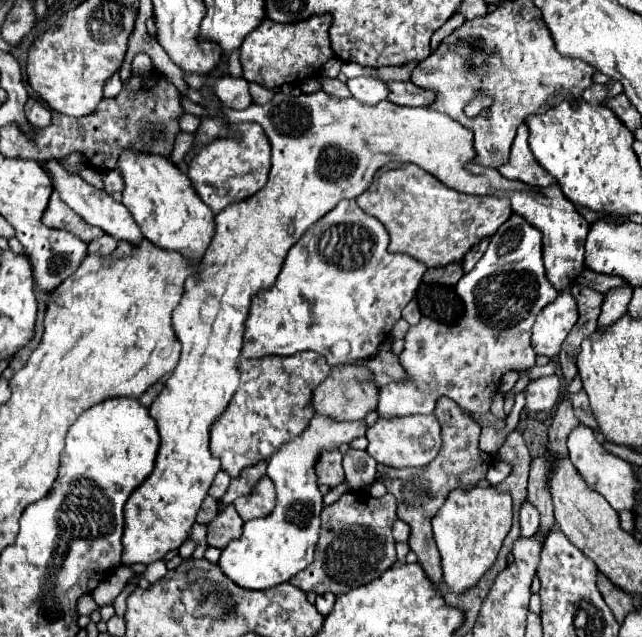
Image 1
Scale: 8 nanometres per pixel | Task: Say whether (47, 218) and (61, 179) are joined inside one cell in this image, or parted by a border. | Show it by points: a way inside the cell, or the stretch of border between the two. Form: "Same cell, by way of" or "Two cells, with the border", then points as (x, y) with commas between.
Two cells, with the border (53, 190), (56, 190), (59, 193), (60, 199), (63, 199), (64, 203), (67, 203), (88, 225), (100, 228), (101, 232), (105, 234)

